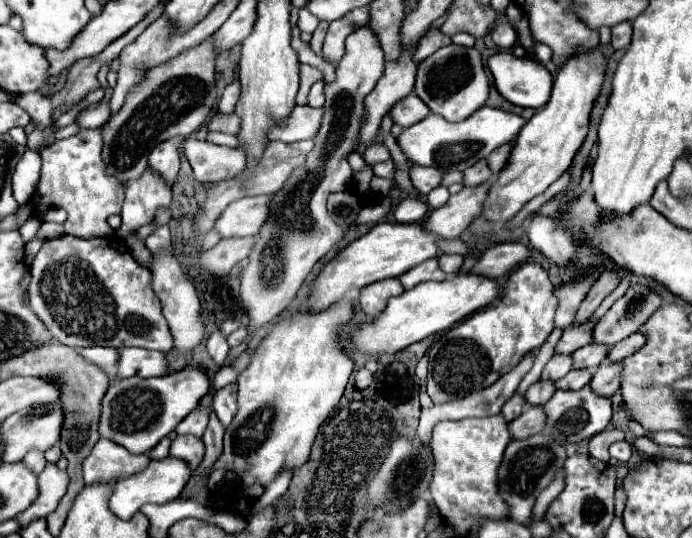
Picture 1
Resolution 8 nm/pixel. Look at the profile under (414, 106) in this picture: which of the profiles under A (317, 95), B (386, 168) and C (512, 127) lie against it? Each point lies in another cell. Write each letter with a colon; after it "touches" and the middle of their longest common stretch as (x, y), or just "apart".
A: apart
B: apart
C: touches (417, 121)

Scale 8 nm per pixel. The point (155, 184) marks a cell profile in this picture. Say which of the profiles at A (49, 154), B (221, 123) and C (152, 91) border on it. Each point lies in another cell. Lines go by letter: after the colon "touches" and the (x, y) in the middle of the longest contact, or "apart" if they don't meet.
A: touches (122, 202)
B: apart
C: touches (135, 179)

